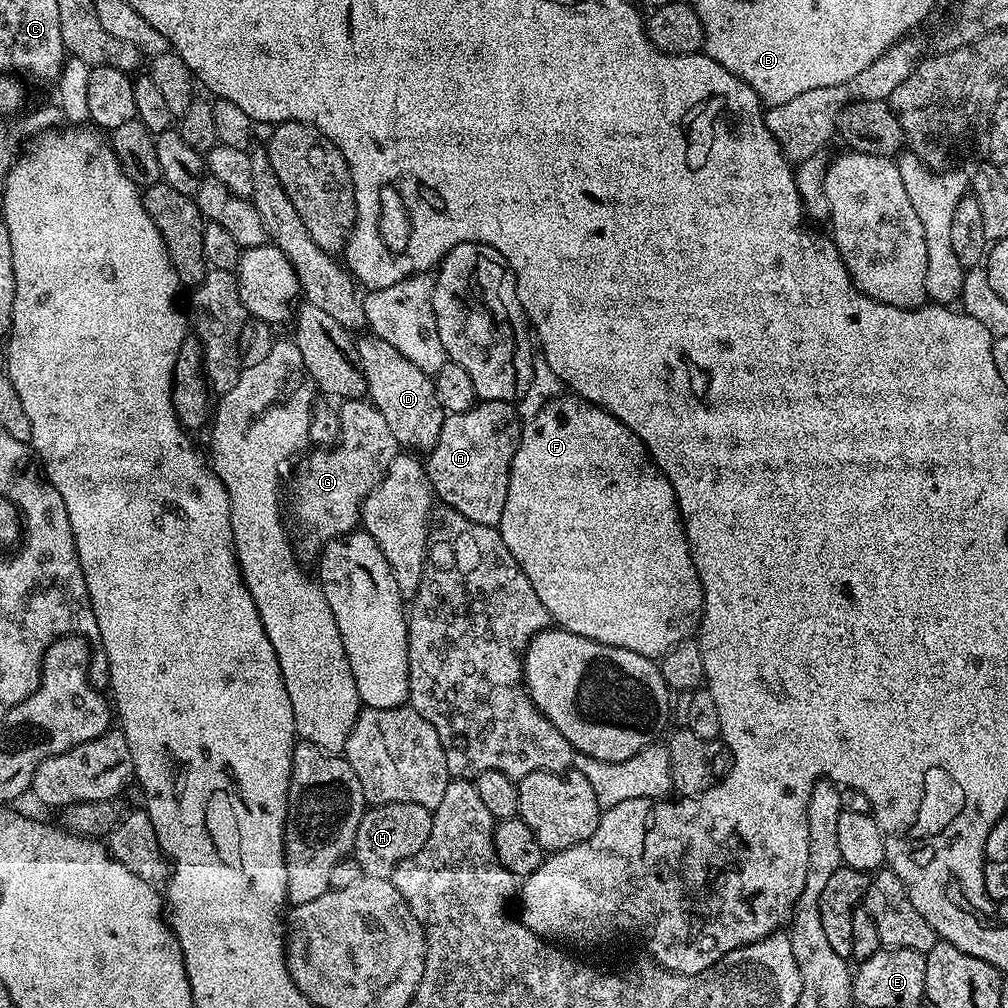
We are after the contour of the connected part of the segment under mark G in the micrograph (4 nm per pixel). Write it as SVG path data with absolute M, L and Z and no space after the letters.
M367 399L343 401L338 411L340 439L333 447L309 451L303 457L304 465L297 470L296 481L292 484L292 516L296 519L296 532L300 535L298 548L301 553L319 553L325 544L329 544L334 538L345 536L360 524L360 507L366 497L383 482L390 462L394 462L398 455L398 445L394 434L390 434L390 426L386 426L386 418L382 418L379 410Z

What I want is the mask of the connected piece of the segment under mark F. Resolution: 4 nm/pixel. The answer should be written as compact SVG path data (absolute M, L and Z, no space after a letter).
M561 394L557 396L556 399L548 401L542 410L538 410L538 414L533 420L527 421L527 423L521 427L520 445L516 448L514 462L510 466L510 482L506 490L506 506L502 510L502 518L500 519L498 527L502 534L502 542L506 542L506 550L510 550L510 554L514 554L514 562L518 562L518 566L526 574L526 578L530 578L530 586L534 586L534 594L538 594L538 599L541 600L542 606L546 606L549 617L551 617L559 627L565 628L567 632L573 632L582 638L590 638L594 642L602 642L606 646L618 646L626 650L634 650L634 654L642 654L649 658L664 656L666 650L670 650L670 646L678 646L678 642L691 640L697 635L700 620L704 617L704 591L700 585L698 570L694 566L692 555L688 549L688 539L684 533L684 521L680 518L680 507L676 501L674 486L670 486L670 482L661 474L659 466L656 465L651 456L648 455L648 447L645 446L621 420L614 418L609 412L602 410L598 405L592 404L589 400L583 400L581 396L575 394Z

